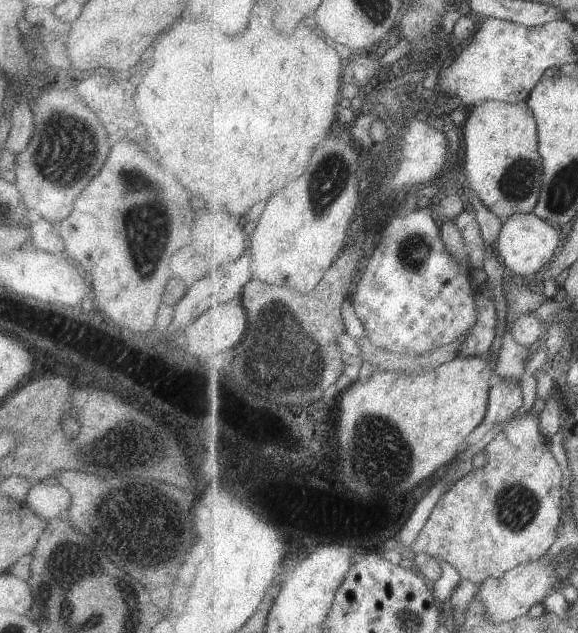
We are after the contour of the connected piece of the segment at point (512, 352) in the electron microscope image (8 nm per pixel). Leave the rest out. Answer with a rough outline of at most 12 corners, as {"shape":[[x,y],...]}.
{"shape":[[506,330],[498,351],[496,377],[519,380],[530,348],[516,343]]}

